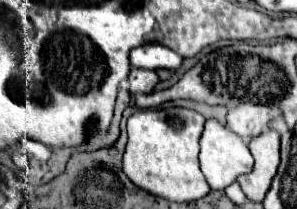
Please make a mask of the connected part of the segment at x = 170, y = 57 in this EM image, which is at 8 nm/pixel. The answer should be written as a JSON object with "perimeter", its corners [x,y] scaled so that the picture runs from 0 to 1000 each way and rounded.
{"perimeter":[[[529,206],[475,215],[475,225],[448,234],[434,263],[434,292],[441,292],[441,321],[502,330],[502,340],[529,340],[529,330],[589,340],[609,311],[609,273],[589,244],[576,244],[549,215],[529,215]]]}

